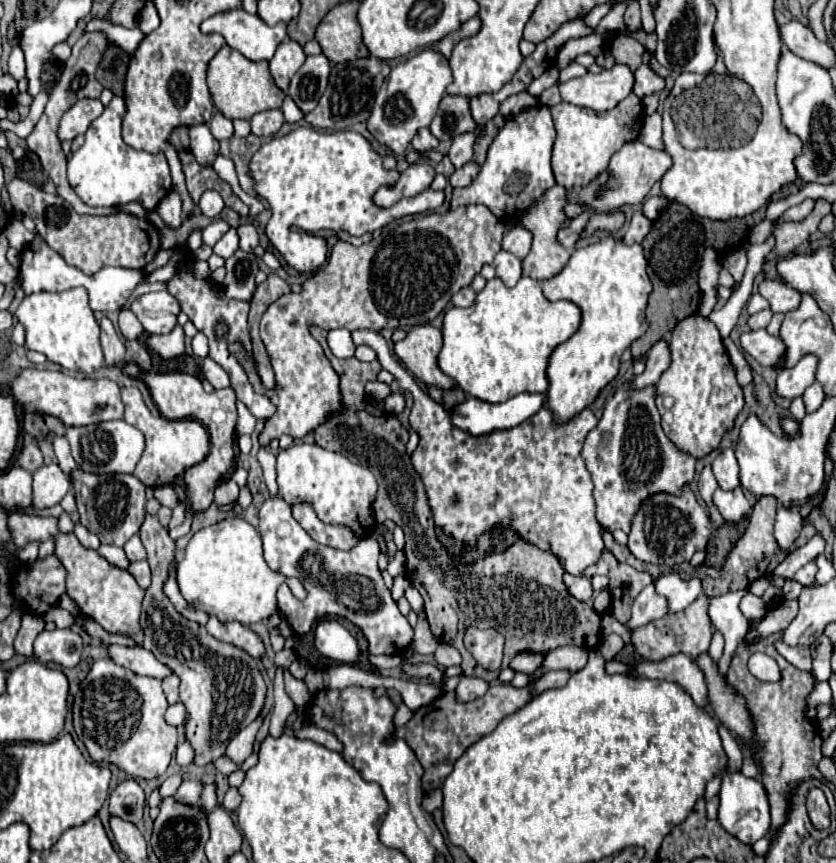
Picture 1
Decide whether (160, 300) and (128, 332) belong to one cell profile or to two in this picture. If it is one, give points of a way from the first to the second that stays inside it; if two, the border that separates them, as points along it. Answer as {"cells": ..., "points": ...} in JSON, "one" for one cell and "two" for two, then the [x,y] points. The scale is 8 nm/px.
{"cells":"two","points":[[130,309],[137,316],[137,319],[139,319],[139,321],[141,322],[145,335]]}

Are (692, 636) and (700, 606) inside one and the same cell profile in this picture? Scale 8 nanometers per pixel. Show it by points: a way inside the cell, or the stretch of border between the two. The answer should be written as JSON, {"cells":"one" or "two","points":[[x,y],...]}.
{"cells":"one","points":[[700,621]]}

